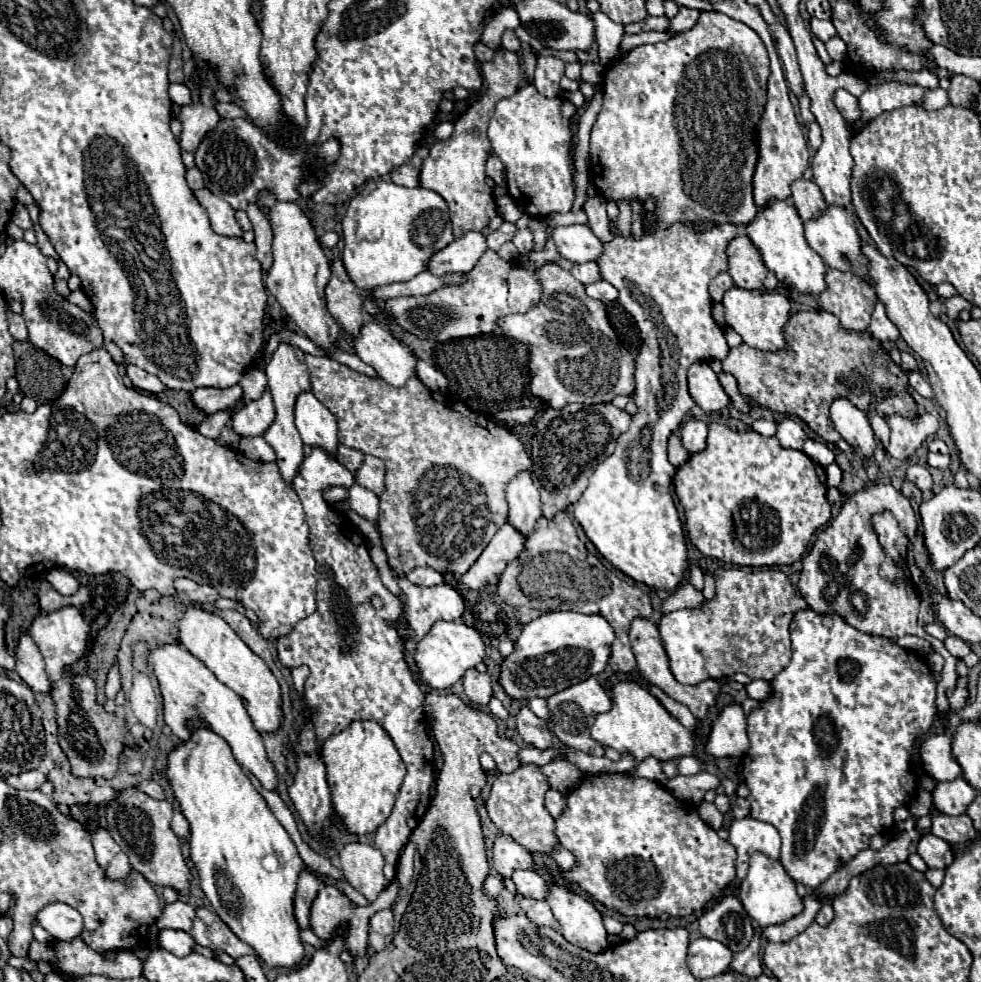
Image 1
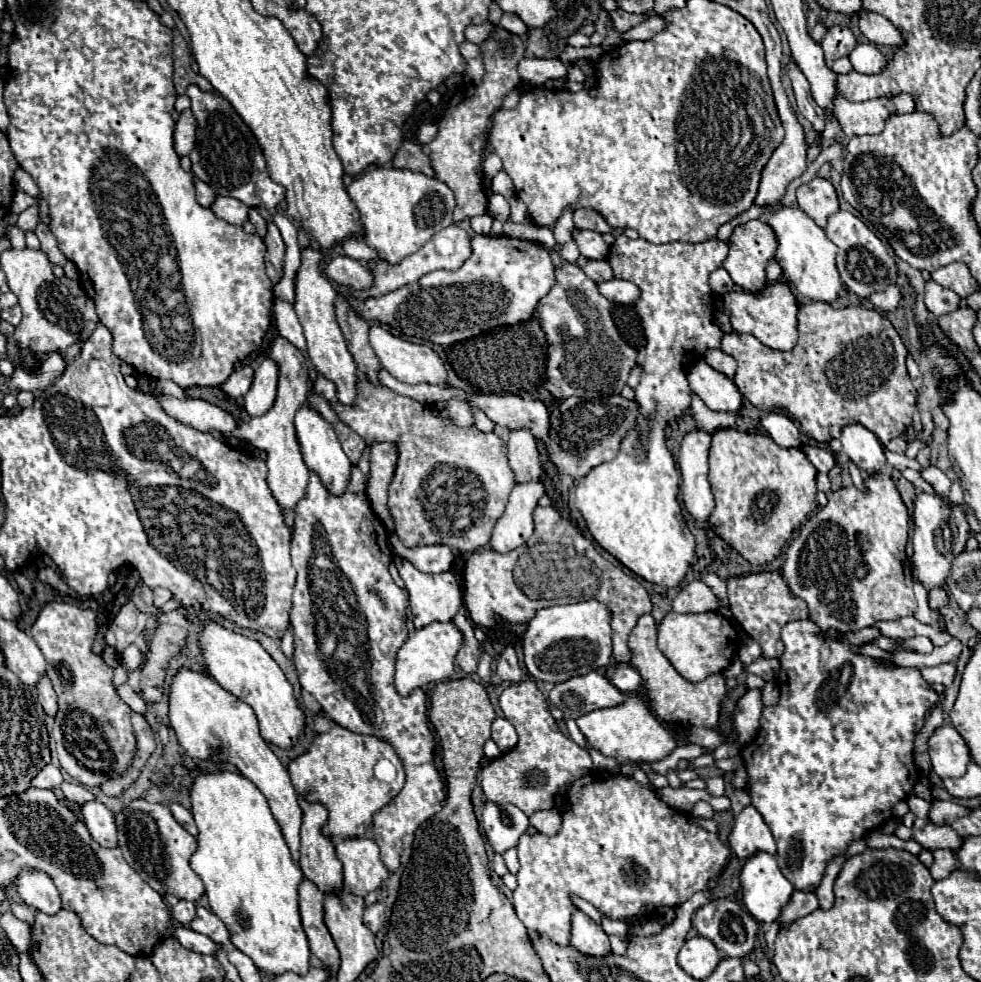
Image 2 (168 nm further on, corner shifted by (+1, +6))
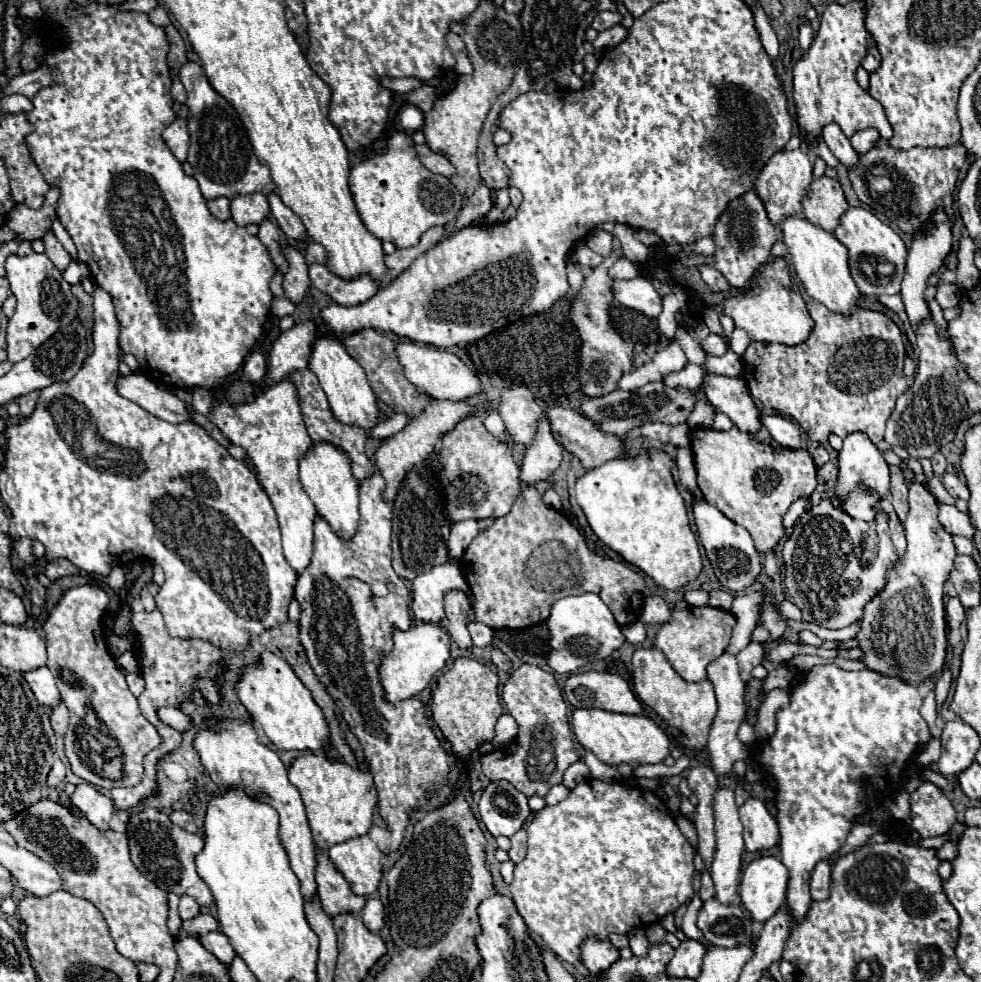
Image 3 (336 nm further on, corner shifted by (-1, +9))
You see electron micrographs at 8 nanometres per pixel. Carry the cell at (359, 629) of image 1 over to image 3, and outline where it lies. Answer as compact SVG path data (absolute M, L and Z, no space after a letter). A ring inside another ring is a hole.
M375 471L375 475L373 475L371 479L367 479L367 483L361 485L361 489L359 489L359 513L361 513L361 519L359 519L359 529L357 529L355 537L351 539L351 543L341 541L341 539L331 531L331 527L327 527L327 523L323 523L323 519L317 519L317 521L315 521L313 557L311 557L311 563L309 563L307 571L303 571L303 575L299 575L299 579L297 579L297 585L295 585L295 599L301 603L301 617L299 617L299 629L301 629L301 635L299 635L299 637L301 637L301 645L305 647L307 659L309 659L309 663L311 663L315 675L317 675L319 681L327 687L329 695L333 697L333 701L335 701L337 707L341 709L343 719L347 721L349 729L357 735L357 739L359 739L359 743L361 743L361 747L363 747L363 751L365 751L365 757L367 757L367 761L369 761L369 771L371 771L371 775L373 775L373 781L375 781L375 787L377 787L377 793L379 793L379 809L381 809L381 817L389 823L389 831L391 831L391 845L389 845L389 849L395 851L395 849L401 845L401 841L403 841L403 831L405 831L405 827L407 827L407 823L409 823L409 817L411 817L409 813L411 813L413 809L423 807L423 805L427 803L427 791L429 791L429 789L435 789L435 787L443 785L443 781L445 781L447 775L449 775L449 765L451 765L451 761L449 761L449 755L443 751L439 739L435 737L435 733L433 733L431 727L427 725L425 705L423 705L421 701L417 701L417 699L407 699L407 701L399 701L399 703L389 703L389 701L383 699L383 687L381 687L381 683L379 683L379 659L381 659L387 651L391 651L391 643L393 643L391 633L393 633L393 629L399 627L399 629L407 631L407 629L411 627L411 615L409 615L409 587L407 587L407 583L393 571L392 567L391 503L385 501L383 491L385 491L385 481L383 481L383 477L379 475L379 471ZM373 581L383 581L383 583L387 585L389 593L387 593L385 597L375 597L375 595L371 593L371 583L373 583Z

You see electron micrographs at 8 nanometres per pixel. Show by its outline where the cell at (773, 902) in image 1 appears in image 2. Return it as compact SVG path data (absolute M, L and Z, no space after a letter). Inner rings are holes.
M755 852L753 856L747 858L743 870L741 870L741 890L743 890L743 902L751 916L757 922L773 922L779 918L781 910L791 902L793 894L793 884L781 874L777 866L777 858L765 852Z

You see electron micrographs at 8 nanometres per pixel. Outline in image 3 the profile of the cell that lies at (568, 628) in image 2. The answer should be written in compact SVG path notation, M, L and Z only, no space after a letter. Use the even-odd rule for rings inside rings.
M595 593L569 595L559 599L551 607L547 627L551 631L549 641L551 651L547 655L547 663L557 673L573 673L575 669L587 665L589 661L605 659L625 643L619 623L615 621L609 607Z

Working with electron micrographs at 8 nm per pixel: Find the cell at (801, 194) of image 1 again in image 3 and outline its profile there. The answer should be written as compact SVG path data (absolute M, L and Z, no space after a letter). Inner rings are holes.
M831 177L813 179L801 205L805 219L825 231L835 231L841 215L849 209L839 181Z

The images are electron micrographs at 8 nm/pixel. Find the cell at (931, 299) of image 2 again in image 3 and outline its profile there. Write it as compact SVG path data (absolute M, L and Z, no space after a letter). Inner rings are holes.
M939 283L939 289L937 289L935 299L939 301L939 305L943 309L957 307L957 303L959 303L959 289L953 283Z

